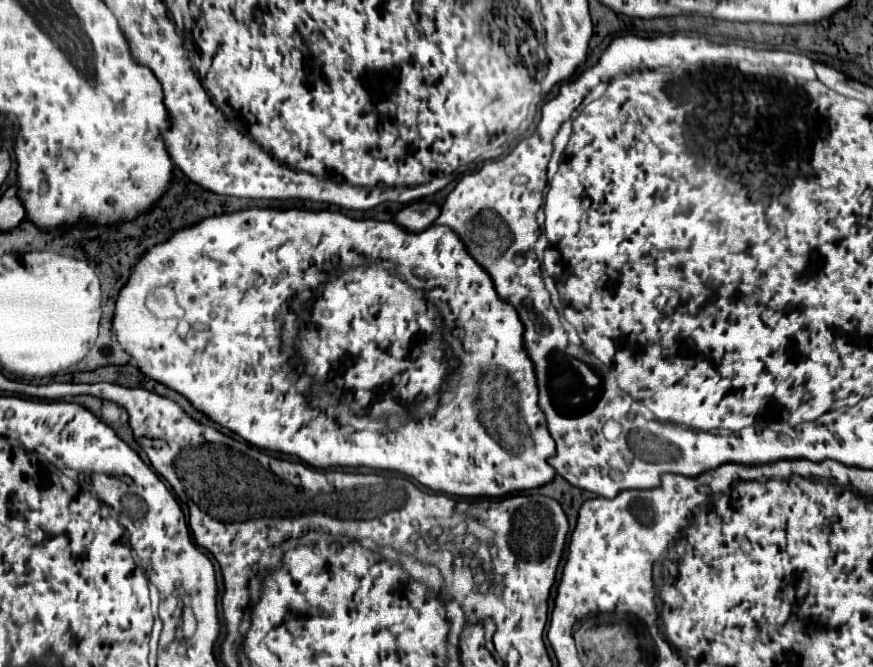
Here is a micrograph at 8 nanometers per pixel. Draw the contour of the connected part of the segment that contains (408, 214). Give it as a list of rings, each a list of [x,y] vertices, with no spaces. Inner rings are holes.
[[[413,202],[407,204],[405,208],[401,208],[393,222],[399,224],[401,228],[405,228],[407,232],[423,232],[427,230],[433,220],[439,216],[439,208],[435,204],[427,204],[427,202]]]

